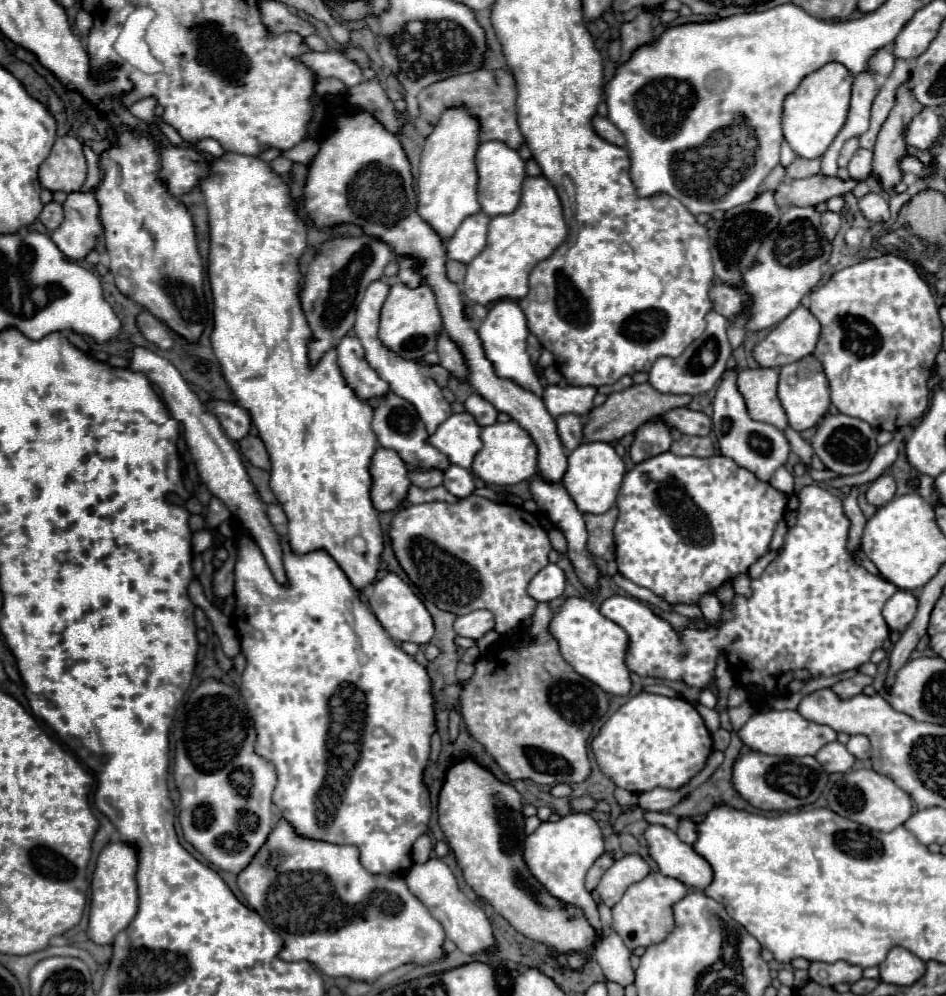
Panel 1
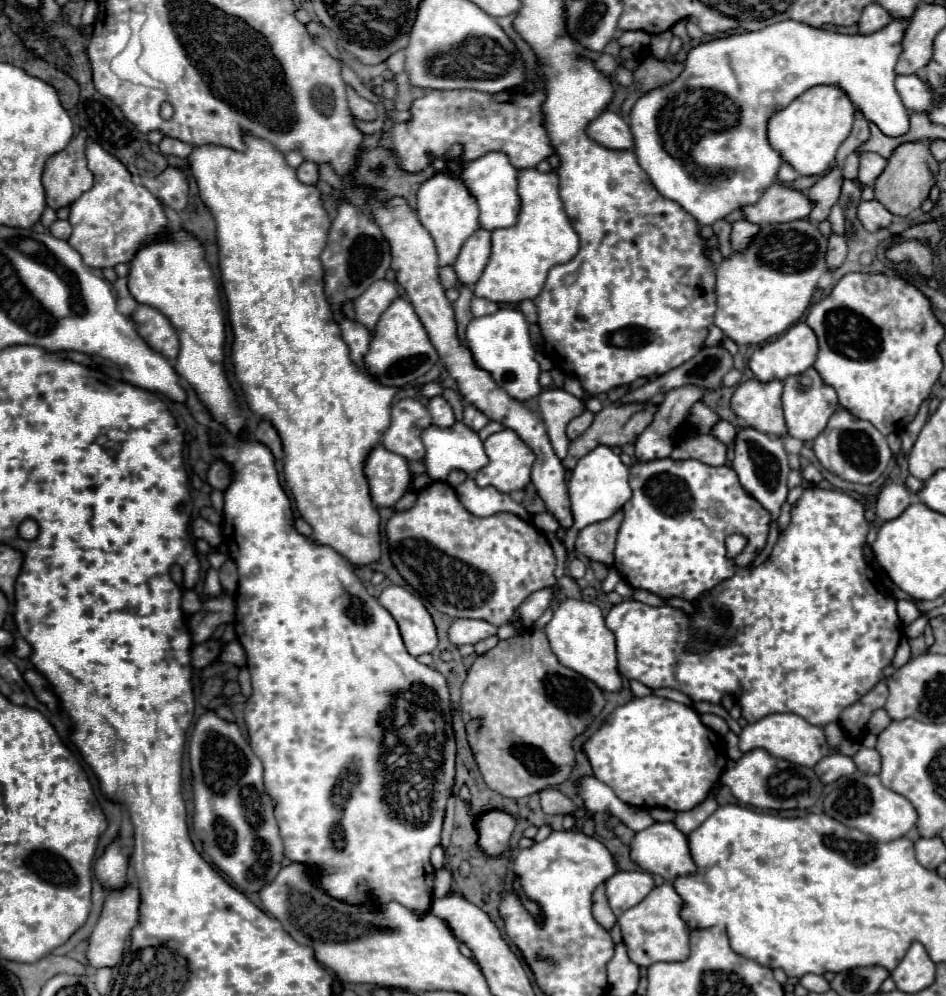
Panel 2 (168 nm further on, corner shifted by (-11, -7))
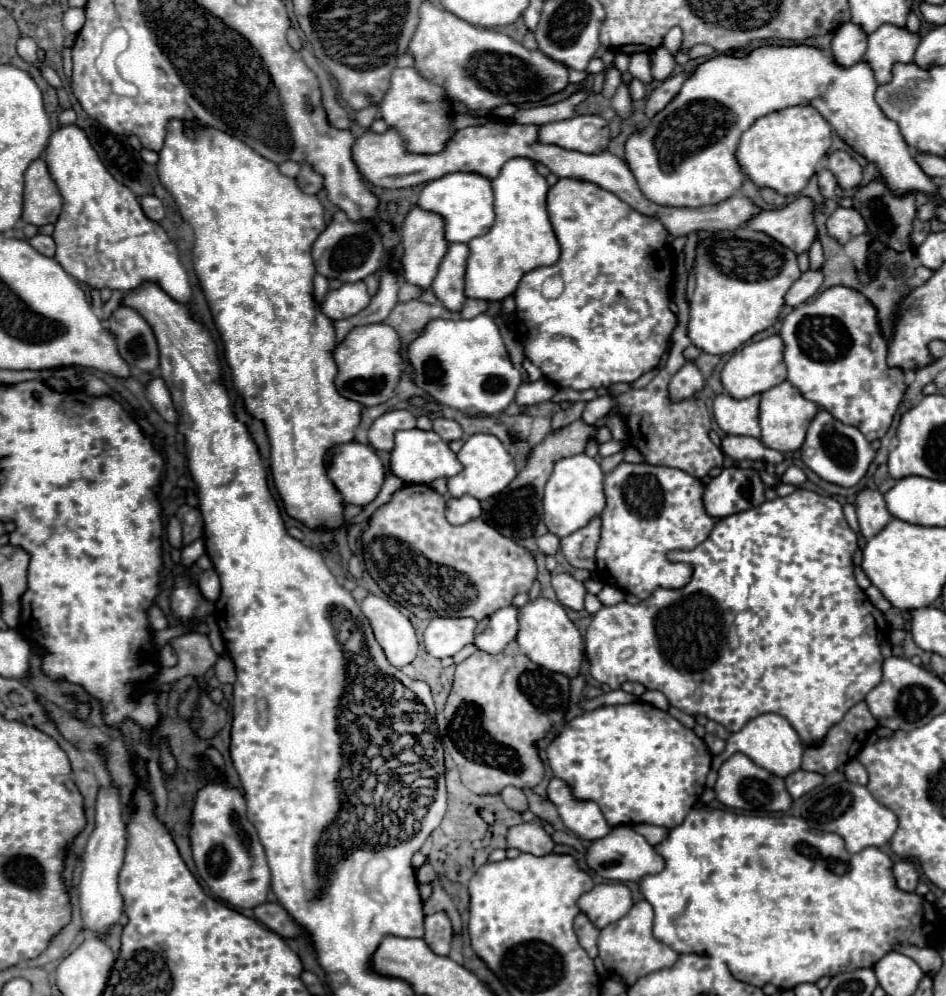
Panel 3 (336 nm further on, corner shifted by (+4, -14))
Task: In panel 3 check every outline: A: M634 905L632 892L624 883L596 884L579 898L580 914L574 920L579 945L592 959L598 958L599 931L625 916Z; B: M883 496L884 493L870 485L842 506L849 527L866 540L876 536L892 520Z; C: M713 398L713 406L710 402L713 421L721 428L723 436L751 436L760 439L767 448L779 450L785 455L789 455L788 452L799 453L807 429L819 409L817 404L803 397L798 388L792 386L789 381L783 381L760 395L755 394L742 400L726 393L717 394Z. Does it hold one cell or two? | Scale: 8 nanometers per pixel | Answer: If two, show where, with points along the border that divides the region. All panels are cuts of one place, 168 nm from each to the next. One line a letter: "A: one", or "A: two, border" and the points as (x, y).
A: two, border (580, 913), (590, 921), (599, 930)
B: two, border (852, 501), (856, 517), (859, 533)
C: two, border (760, 395), (758, 406), (760, 438)

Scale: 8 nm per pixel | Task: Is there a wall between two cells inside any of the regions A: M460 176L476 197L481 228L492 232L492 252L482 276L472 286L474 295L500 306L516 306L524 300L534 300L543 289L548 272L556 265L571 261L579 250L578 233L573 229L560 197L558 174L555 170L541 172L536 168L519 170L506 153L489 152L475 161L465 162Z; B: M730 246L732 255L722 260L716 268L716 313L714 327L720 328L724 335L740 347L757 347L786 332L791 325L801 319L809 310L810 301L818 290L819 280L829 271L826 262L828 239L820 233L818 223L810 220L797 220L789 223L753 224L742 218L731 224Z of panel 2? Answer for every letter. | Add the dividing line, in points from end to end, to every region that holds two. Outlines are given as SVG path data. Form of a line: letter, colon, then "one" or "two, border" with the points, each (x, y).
A: two, border (519, 170), (517, 192), (520, 206), (517, 220), (511, 226), (494, 228), (491, 231)
B: two, border (761, 225), (744, 250), (733, 252)

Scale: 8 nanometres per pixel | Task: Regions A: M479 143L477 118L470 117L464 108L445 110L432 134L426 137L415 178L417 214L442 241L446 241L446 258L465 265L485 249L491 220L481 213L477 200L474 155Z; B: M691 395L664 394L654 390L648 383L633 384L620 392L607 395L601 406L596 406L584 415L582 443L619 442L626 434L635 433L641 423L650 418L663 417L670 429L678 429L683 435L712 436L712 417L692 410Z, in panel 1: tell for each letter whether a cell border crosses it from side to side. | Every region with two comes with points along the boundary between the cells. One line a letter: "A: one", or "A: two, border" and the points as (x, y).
A: two, border (480, 211), (469, 215), (446, 241)
B: two, border (689, 407), (681, 406), (670, 409), (663, 416)

